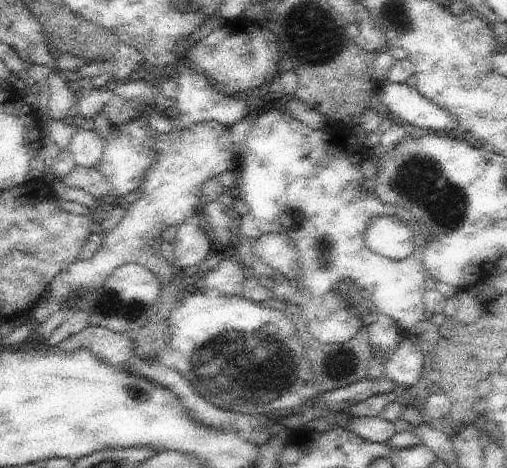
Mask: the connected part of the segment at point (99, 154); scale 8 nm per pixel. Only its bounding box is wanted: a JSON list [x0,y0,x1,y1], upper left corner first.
[69,129,105,168]

